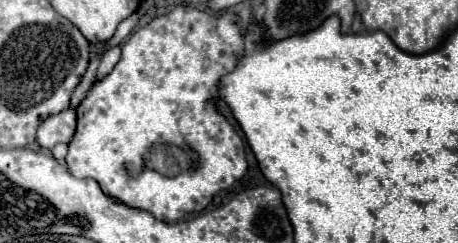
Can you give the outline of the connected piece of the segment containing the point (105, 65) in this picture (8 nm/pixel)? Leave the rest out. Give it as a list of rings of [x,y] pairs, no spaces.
[[[115,46],[114,48],[111,48],[103,55],[99,67],[97,69],[98,80],[103,79],[105,76],[107,76],[107,74],[109,74],[113,70],[115,64],[119,61],[120,56],[120,46]]]

